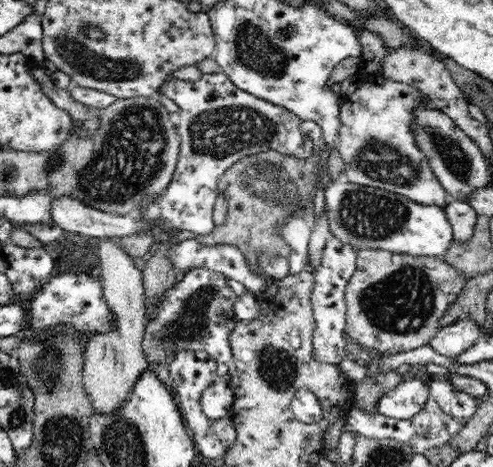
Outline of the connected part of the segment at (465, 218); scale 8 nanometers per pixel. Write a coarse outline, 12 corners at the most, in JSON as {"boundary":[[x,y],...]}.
{"boundary":[[450,199],[444,207],[454,240],[469,243],[476,209]]}

